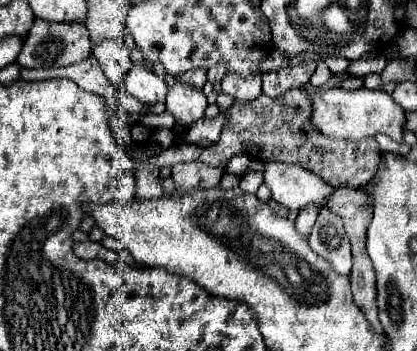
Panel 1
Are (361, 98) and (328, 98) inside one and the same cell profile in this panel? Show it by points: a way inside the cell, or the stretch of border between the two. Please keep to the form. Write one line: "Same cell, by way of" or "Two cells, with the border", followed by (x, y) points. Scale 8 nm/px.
Same cell, by way of (344, 99)

